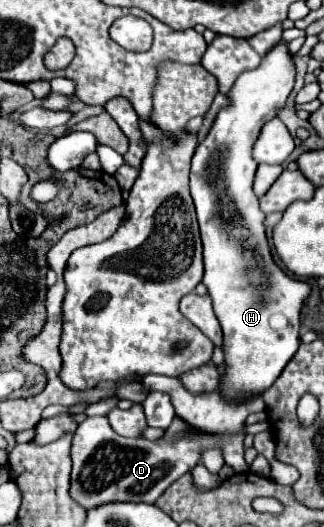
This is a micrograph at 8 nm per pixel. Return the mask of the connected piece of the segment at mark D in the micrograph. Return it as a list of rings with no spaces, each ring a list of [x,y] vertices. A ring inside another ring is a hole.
[[[105,416],[85,418],[79,424],[71,446],[71,496],[83,508],[93,508],[111,500],[145,500],[147,504],[155,504],[155,500],[165,492],[171,482],[191,472],[201,462],[201,454],[209,448],[219,448],[225,464],[231,466],[235,472],[247,472],[249,466],[244,459],[243,438],[243,432],[209,434],[195,430],[179,416],[173,418],[171,426],[159,440],[121,438],[113,432]]]

